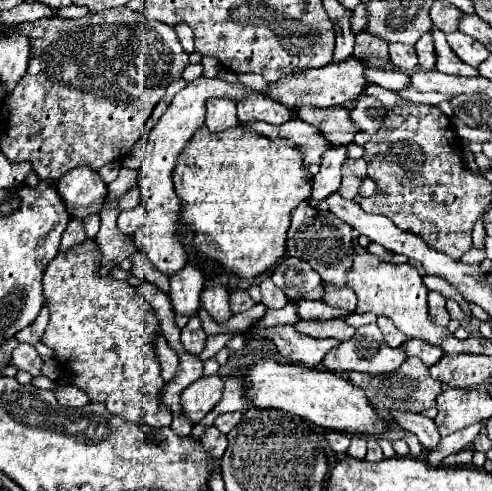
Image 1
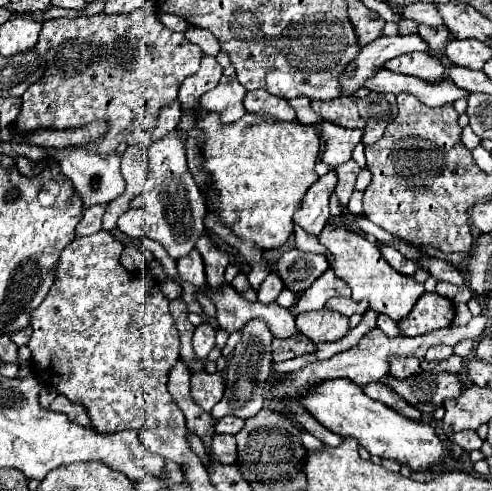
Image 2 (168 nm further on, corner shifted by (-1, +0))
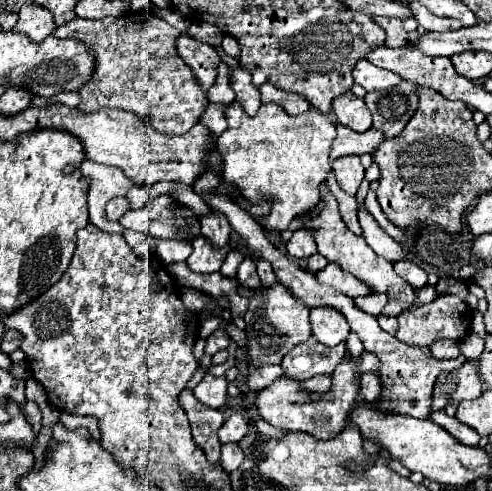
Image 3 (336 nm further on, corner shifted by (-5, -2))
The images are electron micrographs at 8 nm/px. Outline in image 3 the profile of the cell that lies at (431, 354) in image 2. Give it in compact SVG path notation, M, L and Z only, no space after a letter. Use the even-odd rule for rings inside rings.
M437 340L437 344L429 346L435 358L457 358L459 356L459 342L457 340Z

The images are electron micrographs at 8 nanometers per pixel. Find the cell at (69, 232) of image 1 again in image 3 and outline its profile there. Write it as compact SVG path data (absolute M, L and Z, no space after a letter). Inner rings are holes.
M119 196L119 198L113 198L107 206L105 206L105 218L111 220L111 222L117 222L125 212L127 212L127 198Z

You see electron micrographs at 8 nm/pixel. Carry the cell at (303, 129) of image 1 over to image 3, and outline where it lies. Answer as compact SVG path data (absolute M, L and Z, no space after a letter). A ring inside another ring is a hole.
M337 124L337 138L333 140L330 150L330 159L337 160L341 156L351 154L365 154L373 152L383 140L383 134L379 130L367 130L367 132L355 132L351 128L345 128L343 124Z

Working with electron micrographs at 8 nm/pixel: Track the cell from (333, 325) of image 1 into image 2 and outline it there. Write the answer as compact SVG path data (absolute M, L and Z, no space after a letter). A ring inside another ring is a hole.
M313 310L297 314L297 330L309 336L315 344L337 342L349 332L349 318L335 310Z

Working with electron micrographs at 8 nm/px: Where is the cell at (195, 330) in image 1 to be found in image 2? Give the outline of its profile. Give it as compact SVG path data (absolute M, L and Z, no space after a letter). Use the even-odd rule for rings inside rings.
M201 324L195 328L193 334L193 348L195 348L195 356L199 360L205 360L207 354L215 348L215 328L211 324Z

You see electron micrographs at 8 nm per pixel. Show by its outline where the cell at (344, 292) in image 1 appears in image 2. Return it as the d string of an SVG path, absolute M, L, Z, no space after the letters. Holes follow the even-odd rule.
M329 268L325 274L321 274L313 282L313 286L309 290L303 292L303 296L295 302L295 306L291 306L291 312L299 314L299 312L309 312L309 310L321 310L325 306L325 302L337 294L349 296L349 288Z

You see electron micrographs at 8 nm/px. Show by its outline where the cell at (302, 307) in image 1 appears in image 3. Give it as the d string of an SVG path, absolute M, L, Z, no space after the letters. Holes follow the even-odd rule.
M369 294L369 296L359 296L359 298L353 298L357 308L361 308L363 312L367 314L373 314L373 316L379 316L383 306L389 302L389 298L385 294Z

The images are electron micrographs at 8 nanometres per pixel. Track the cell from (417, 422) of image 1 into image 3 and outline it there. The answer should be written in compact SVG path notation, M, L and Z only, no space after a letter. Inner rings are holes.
M365 374L361 378L361 398L365 402L379 402L383 396L383 384L381 384L381 378L377 374Z

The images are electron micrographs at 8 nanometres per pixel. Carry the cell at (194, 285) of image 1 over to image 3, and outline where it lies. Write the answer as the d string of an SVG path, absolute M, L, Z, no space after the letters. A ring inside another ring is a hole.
M197 236L197 240L193 240L191 246L193 246L193 252L187 258L187 266L193 272L199 272L199 274L217 272L221 268L221 264L223 264L227 252L229 252L229 246L213 250L213 244L203 236Z

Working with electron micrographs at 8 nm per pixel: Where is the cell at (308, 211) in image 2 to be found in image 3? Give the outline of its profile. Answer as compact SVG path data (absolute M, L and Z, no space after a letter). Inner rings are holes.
M299 228L293 232L291 240L287 242L287 252L295 258L309 258L311 254L317 252L315 236L309 232L309 228Z

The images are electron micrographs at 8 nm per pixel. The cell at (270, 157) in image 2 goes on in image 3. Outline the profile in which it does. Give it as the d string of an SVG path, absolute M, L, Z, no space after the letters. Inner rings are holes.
M233 102L227 106L227 130L217 138L217 152L223 160L223 178L233 184L241 198L249 204L269 200L273 204L269 216L261 220L267 234L281 234L291 220L305 214L319 202L317 186L331 170L329 150L335 138L335 116L321 114L315 108L299 116L287 116L277 104L261 104L257 116L247 116Z

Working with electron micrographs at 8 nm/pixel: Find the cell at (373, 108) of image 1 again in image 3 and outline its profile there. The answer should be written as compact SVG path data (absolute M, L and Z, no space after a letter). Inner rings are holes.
M403 82L403 88L405 94L391 90L391 92L369 92L365 96L365 104L373 116L373 128L381 130L385 138L397 136L417 110L415 84Z

